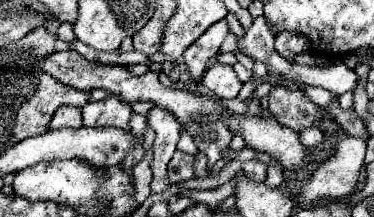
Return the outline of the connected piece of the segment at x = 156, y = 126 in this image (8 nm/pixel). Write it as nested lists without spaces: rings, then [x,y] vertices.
[[[156,106],[148,112],[146,120],[148,120],[148,126],[156,134],[154,144],[152,144],[154,158],[150,162],[150,168],[154,174],[150,190],[154,194],[162,194],[170,188],[170,182],[166,176],[166,166],[168,166],[168,162],[176,150],[176,142],[180,138],[180,124],[168,110],[158,110]]]

